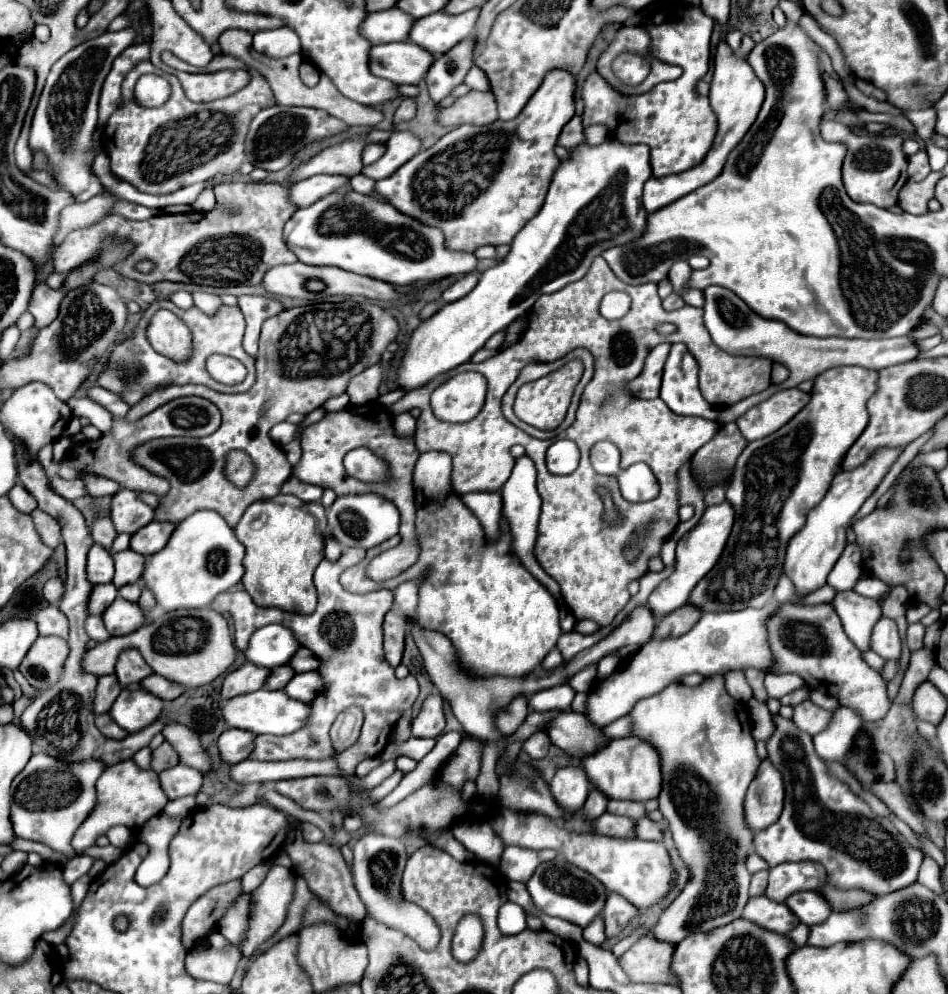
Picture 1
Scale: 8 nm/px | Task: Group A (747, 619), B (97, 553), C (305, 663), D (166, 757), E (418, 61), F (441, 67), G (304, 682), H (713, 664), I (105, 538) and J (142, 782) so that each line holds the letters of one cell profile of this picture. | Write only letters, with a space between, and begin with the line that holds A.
A H
B
C
D
E
F
G
I
J

